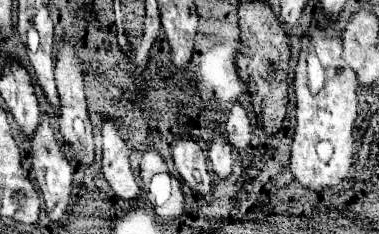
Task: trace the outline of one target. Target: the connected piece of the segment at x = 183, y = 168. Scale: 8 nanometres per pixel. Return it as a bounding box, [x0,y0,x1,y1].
[173,134,213,202]

